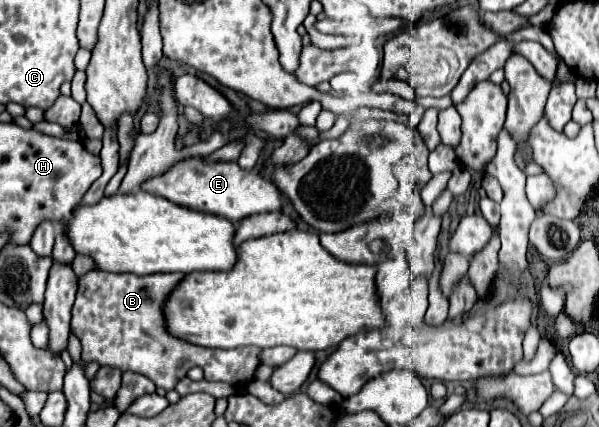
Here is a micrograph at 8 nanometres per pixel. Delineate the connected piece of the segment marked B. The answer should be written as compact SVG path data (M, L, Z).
M89 270L79 276L77 300L73 304L71 332L83 346L83 362L97 362L99 366L119 368L121 372L139 372L165 390L173 390L175 384L193 368L199 366L207 380L229 382L243 386L253 380L255 368L259 366L259 348L235 348L235 350L213 350L187 344L173 338L165 330L163 302L169 290L183 278L183 274L111 274L103 270Z

